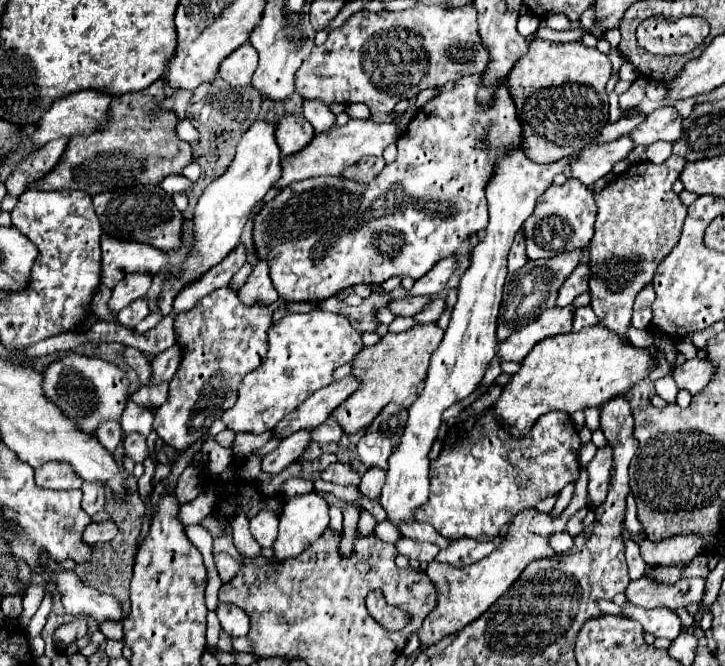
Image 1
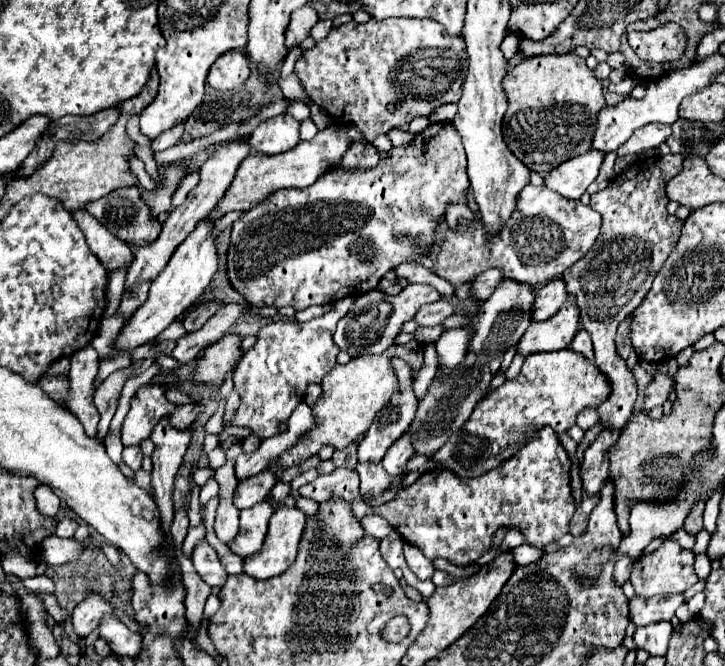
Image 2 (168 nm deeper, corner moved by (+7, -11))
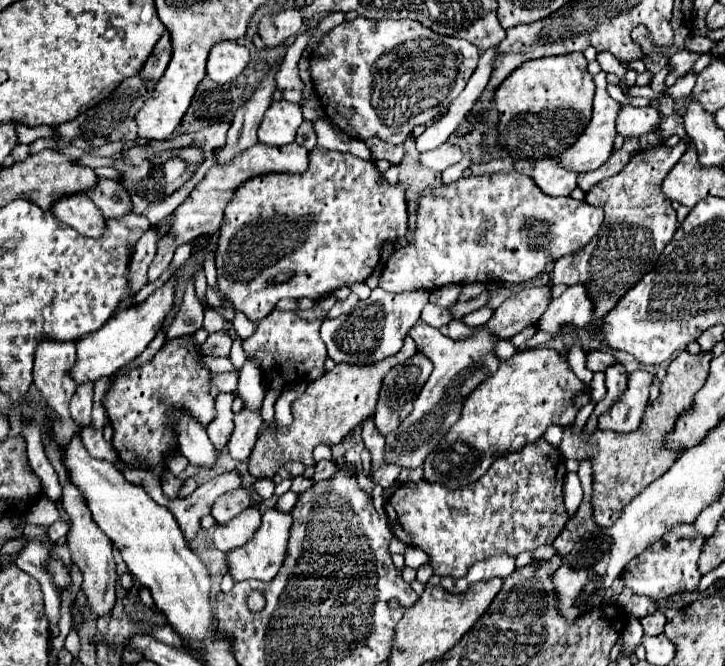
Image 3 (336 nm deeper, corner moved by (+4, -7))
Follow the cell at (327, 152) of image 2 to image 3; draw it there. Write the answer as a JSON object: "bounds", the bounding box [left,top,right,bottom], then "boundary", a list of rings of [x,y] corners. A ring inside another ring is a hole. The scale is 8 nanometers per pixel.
{"bounds":[148,142,308,282],"boundary":[[[296,142],[286,144],[286,146],[266,146],[266,144],[254,144],[252,148],[248,148],[244,154],[234,156],[232,162],[228,164],[216,164],[212,170],[208,170],[208,174],[192,188],[192,192],[188,194],[188,198],[174,210],[174,218],[168,224],[168,230],[164,236],[160,236],[158,240],[158,250],[156,250],[156,258],[150,264],[148,270],[148,282],[154,282],[172,262],[174,250],[180,244],[192,242],[204,234],[216,234],[220,228],[220,222],[224,218],[224,208],[230,202],[234,190],[238,188],[240,182],[250,180],[252,176],[260,176],[260,174],[268,174],[268,172],[304,172],[308,168],[308,150]]]}

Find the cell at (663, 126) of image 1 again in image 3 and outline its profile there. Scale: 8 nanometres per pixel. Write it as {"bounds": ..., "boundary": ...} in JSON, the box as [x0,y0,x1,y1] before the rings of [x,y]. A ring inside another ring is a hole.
{"bounds":[616,104,660,136],"boundary":[[[622,104],[618,118],[616,118],[616,130],[624,136],[644,136],[652,132],[652,126],[660,122],[658,112],[652,106],[634,106],[634,104]]]}

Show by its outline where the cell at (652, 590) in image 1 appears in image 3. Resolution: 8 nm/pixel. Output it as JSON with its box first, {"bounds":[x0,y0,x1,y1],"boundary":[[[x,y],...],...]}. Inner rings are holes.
{"bounds":[640,610,666,636],"boundary":[[[656,610],[654,614],[644,616],[640,622],[642,622],[644,634],[648,634],[648,636],[658,636],[658,634],[662,634],[662,630],[664,630],[666,618],[664,618],[664,614],[660,614],[660,612]]]}

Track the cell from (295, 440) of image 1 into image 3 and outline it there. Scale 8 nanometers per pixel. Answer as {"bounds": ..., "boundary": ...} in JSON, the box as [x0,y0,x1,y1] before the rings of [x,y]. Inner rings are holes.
{"bounds":[212,488,252,524],"boundary":[[[236,488],[224,496],[220,496],[220,500],[216,500],[216,504],[212,504],[212,516],[216,518],[218,524],[228,522],[230,518],[234,518],[236,514],[240,514],[244,508],[248,508],[252,504],[252,492],[248,488]]]}

